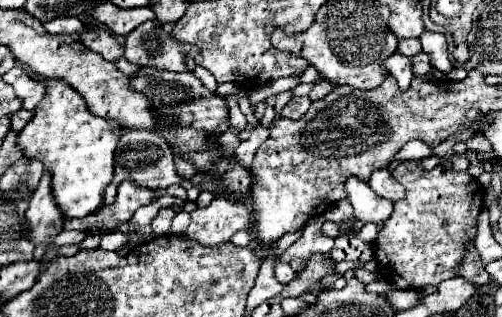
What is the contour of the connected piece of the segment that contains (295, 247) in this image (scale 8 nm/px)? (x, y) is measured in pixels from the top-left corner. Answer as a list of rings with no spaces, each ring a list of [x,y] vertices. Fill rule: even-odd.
[[[317,217],[317,219],[309,219],[309,223],[305,225],[305,231],[301,235],[299,241],[295,241],[281,257],[279,261],[281,263],[289,263],[297,257],[301,259],[309,259],[313,253],[329,253],[331,247],[333,247],[333,239],[331,237],[325,237],[321,233],[321,225],[323,225],[323,219]]]

